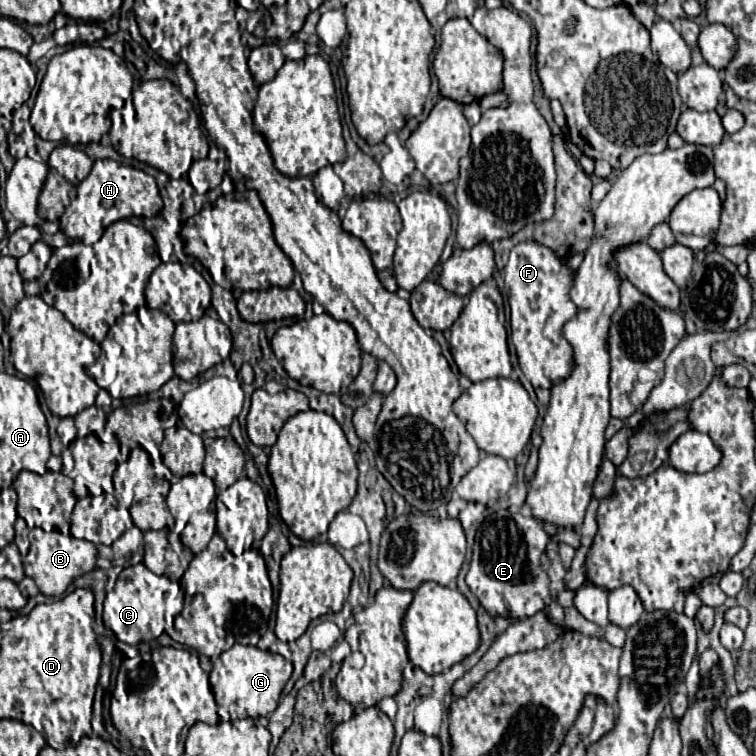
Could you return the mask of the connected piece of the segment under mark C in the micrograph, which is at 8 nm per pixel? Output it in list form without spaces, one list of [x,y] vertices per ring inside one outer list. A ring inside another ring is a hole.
[[[144,564],[124,568],[114,590],[108,592],[104,600],[104,626],[130,646],[158,638],[164,632],[164,590],[168,590],[168,586],[170,580],[166,576],[156,576]]]

